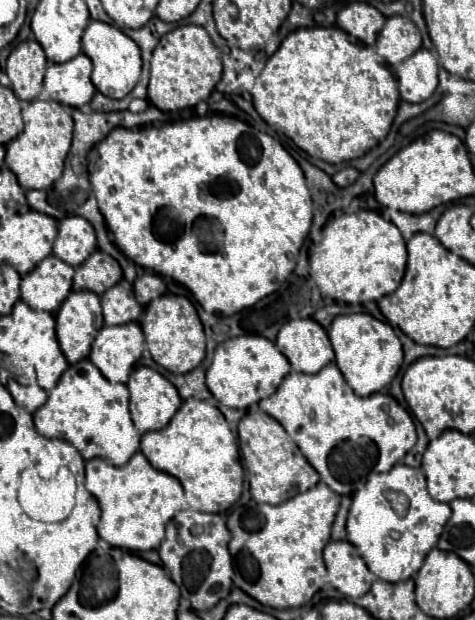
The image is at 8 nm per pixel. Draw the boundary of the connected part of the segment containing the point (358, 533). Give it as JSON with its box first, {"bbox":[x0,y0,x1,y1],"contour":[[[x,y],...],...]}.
{"bbox":[347,463,451,583],"contour":[[[397,463],[391,471],[369,473],[355,489],[351,501],[353,503],[347,517],[347,541],[365,559],[369,571],[387,583],[405,581],[421,569],[425,555],[437,545],[439,535],[443,533],[443,527],[451,515],[451,507],[447,503],[439,503],[429,497],[425,475],[419,469],[403,463]]]}

